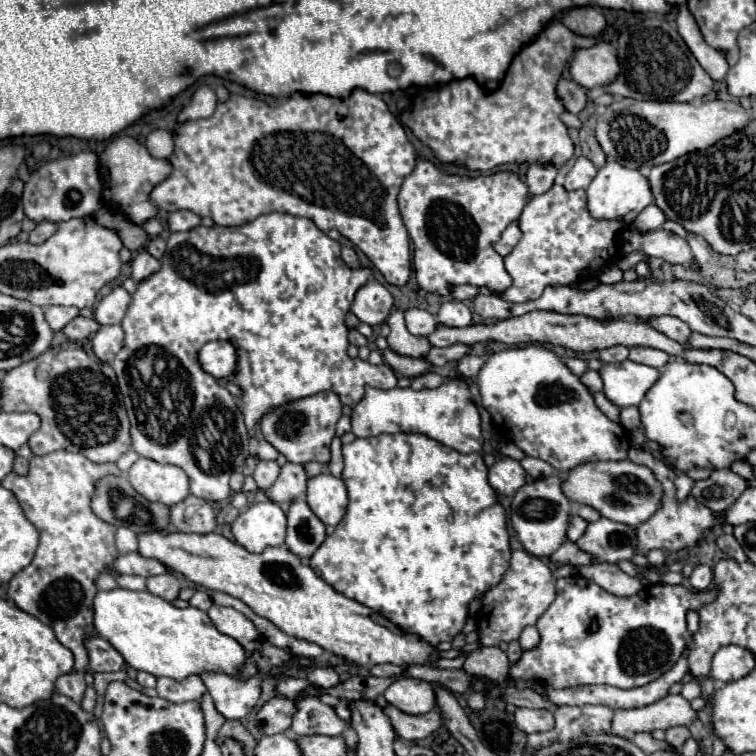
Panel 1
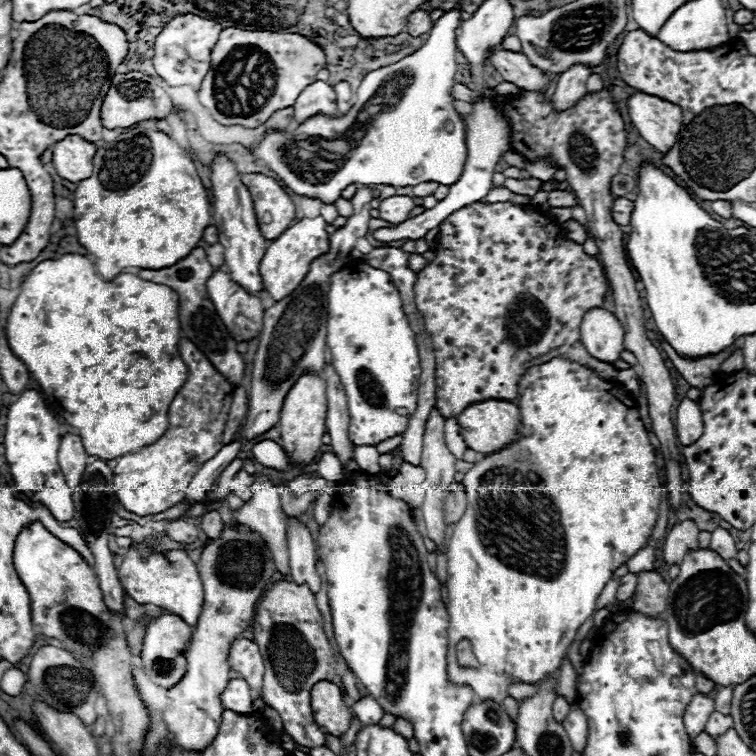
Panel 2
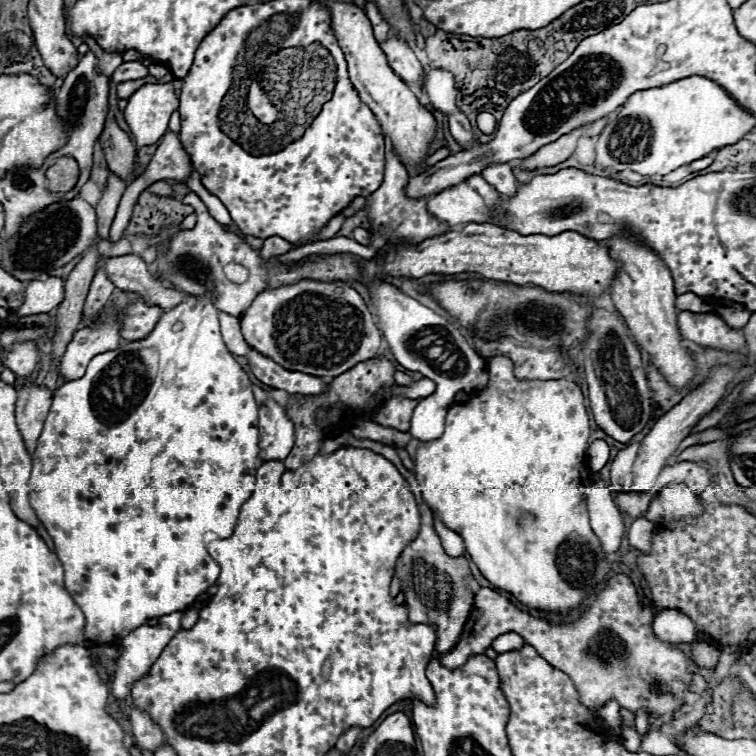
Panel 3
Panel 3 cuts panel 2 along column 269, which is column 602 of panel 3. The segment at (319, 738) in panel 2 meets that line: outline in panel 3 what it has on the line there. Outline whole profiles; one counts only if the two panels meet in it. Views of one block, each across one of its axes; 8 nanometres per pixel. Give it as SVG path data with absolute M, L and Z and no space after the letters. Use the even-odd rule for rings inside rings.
M624 574L610 578L606 588L580 614L580 618L566 624L550 624L544 618L532 618L514 608L514 604L498 592L482 588L474 596L474 608L460 640L440 660L446 668L454 670L472 654L484 652L496 636L506 632L520 634L546 662L566 672L580 692L580 702L592 712L604 706L610 698L616 698L622 708L632 712L644 706L654 716L672 714L680 710L680 698L692 682L692 672L688 670L690 658L672 644L654 638L652 612L642 610L636 588Z

